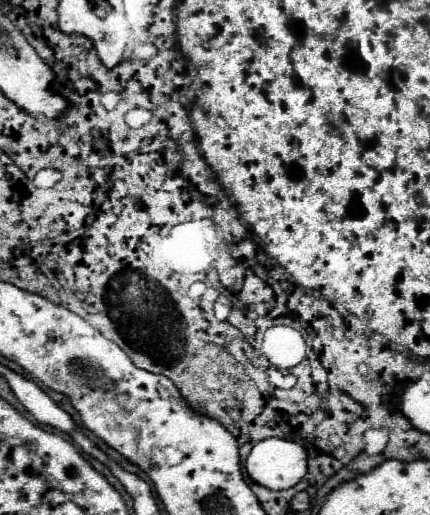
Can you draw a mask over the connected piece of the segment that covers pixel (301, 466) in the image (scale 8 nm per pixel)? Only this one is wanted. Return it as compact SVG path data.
M267 438L252 448L244 469L248 477L267 489L291 489L307 473L307 449L297 441Z

